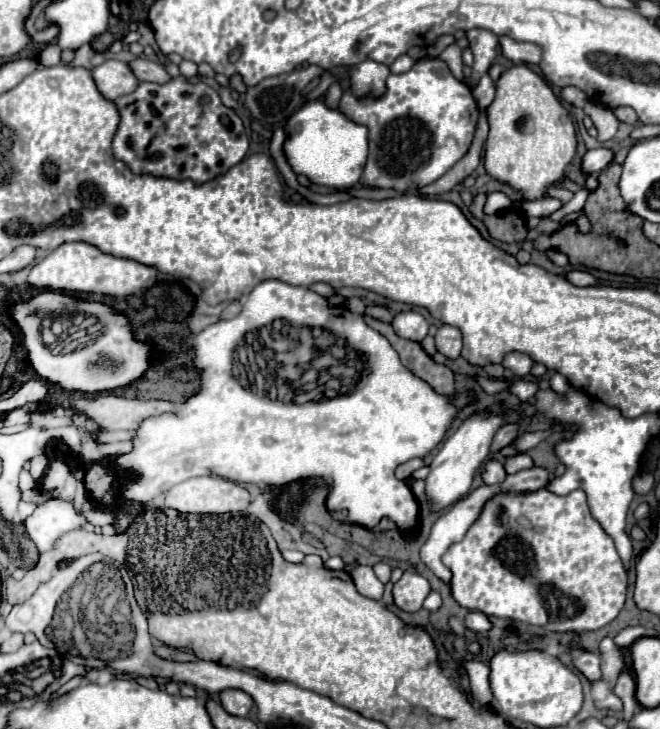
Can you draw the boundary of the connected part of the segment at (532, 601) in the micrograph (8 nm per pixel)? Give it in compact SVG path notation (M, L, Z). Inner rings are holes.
M540 489L536 493L492 497L464 539L444 555L444 565L452 571L452 597L462 607L560 633L596 631L616 619L626 601L626 569L616 553L614 541L604 533L600 523L592 519L584 491L558 497L548 489Z

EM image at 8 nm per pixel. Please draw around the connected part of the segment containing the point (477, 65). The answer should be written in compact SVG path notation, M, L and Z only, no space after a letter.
M470 29L466 31L466 37L470 41L470 49L474 55L472 77L474 81L478 81L488 71L494 57L498 55L498 37L486 29Z

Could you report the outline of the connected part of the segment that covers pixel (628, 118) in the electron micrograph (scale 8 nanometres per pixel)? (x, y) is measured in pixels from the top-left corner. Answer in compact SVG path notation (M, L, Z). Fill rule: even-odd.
M618 107L618 109L614 109L614 113L616 113L616 117L620 121L624 121L628 125L636 125L638 123L638 117L636 117L634 109L630 109L630 107Z

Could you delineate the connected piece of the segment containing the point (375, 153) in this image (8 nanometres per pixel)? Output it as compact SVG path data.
M436 57L416 61L406 73L390 75L382 99L358 99L358 95L350 95L350 89L344 89L340 111L370 131L370 153L360 183L402 193L434 183L462 159L480 115L470 87L458 81L446 63Z

